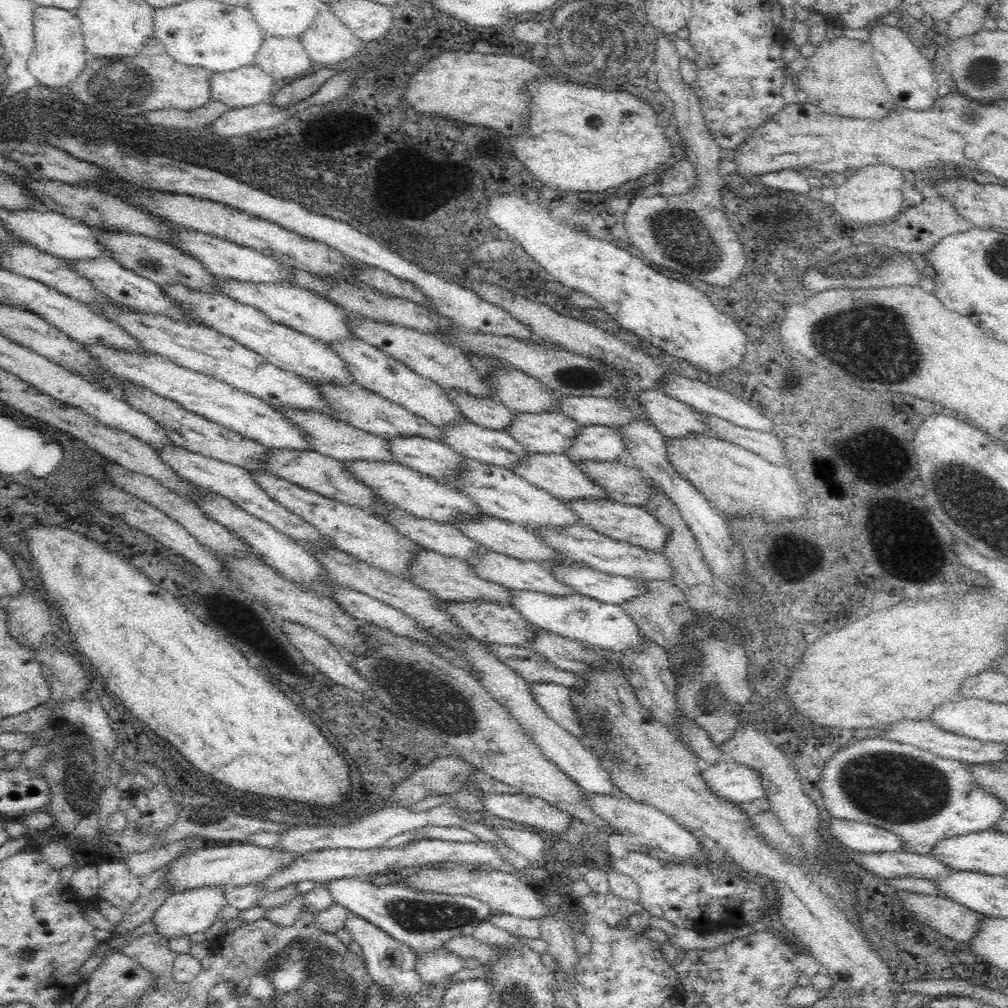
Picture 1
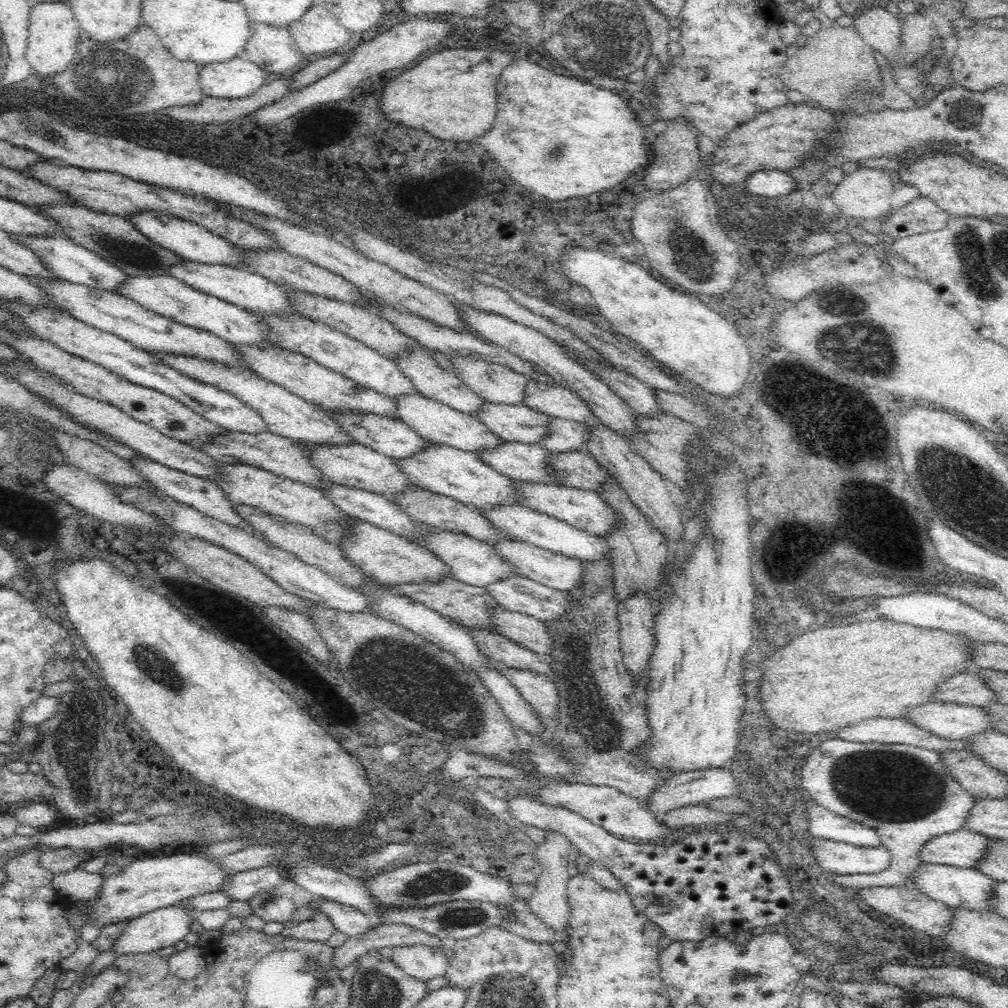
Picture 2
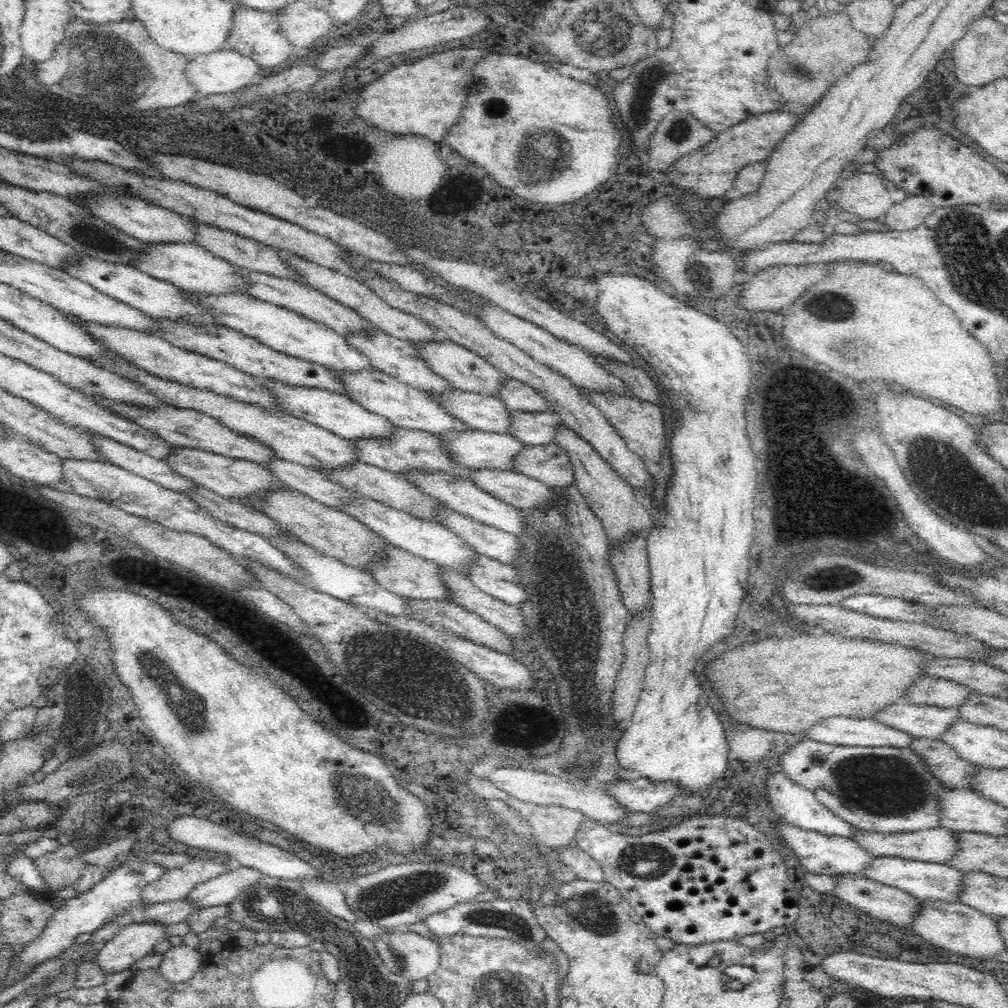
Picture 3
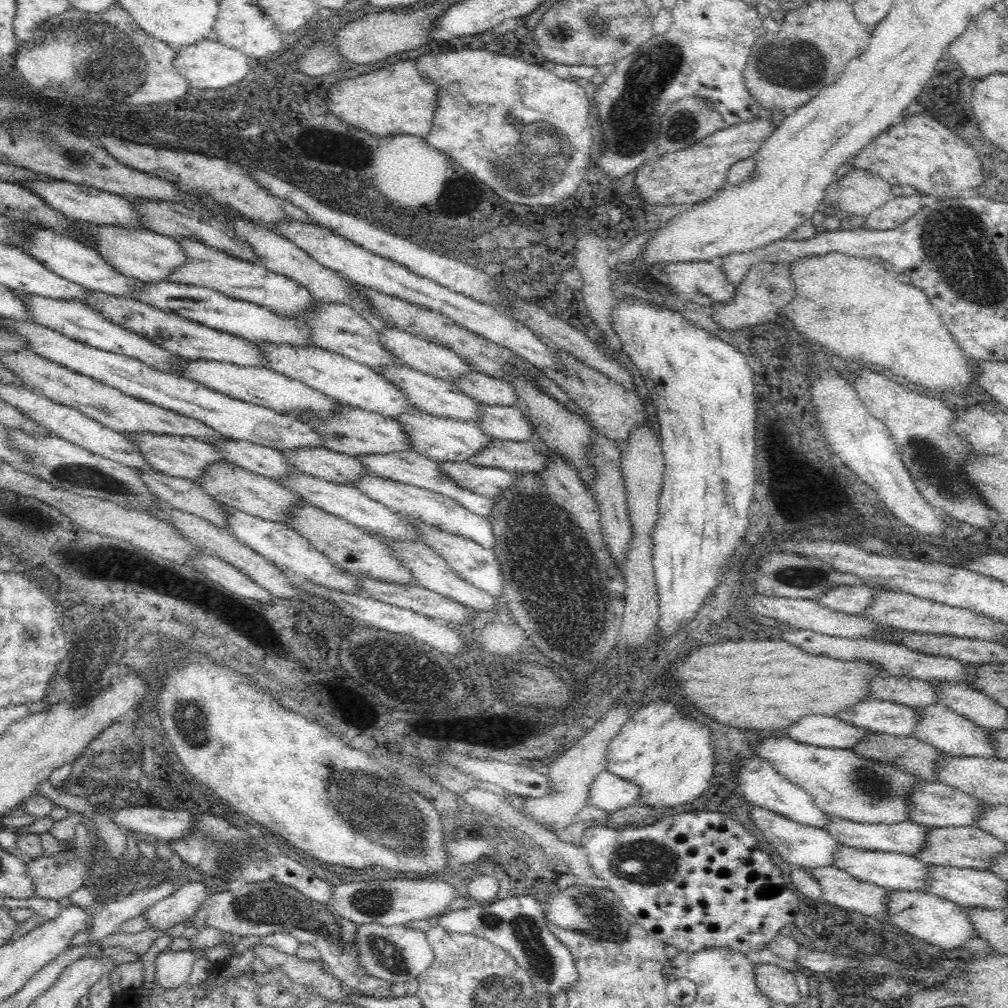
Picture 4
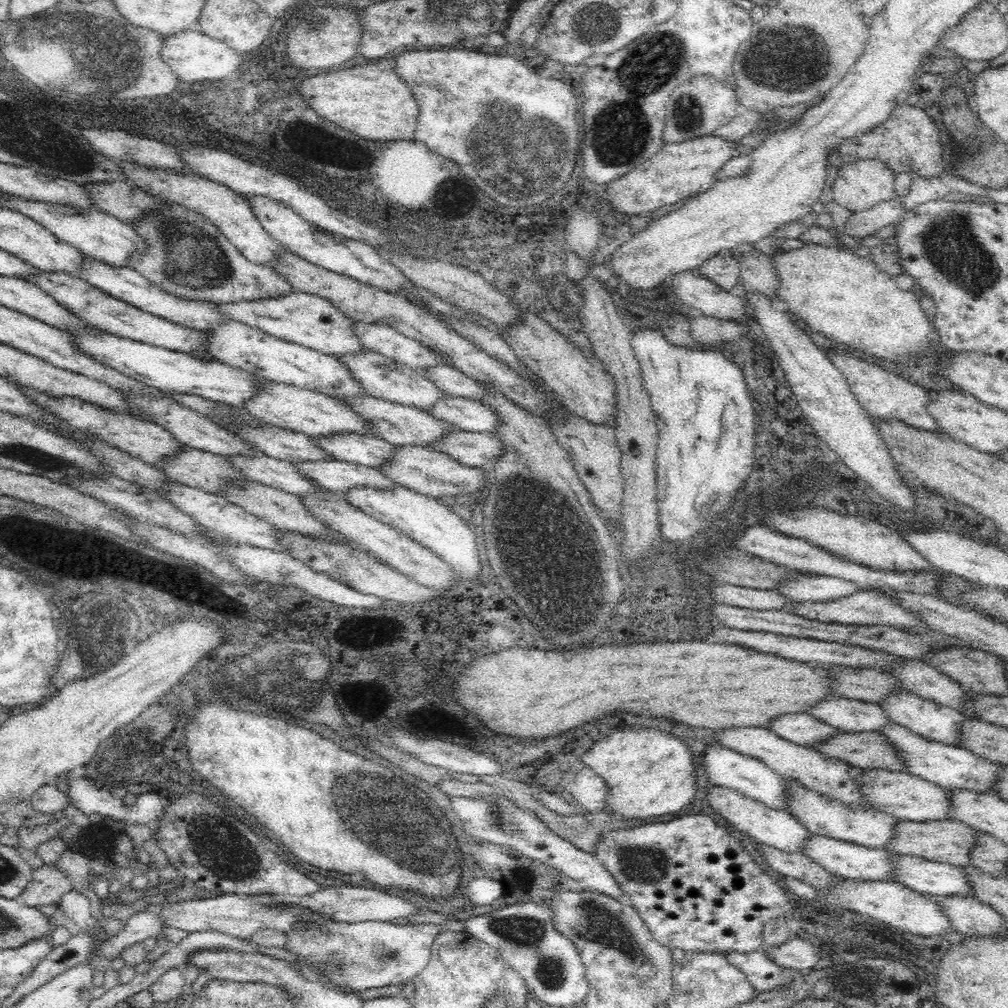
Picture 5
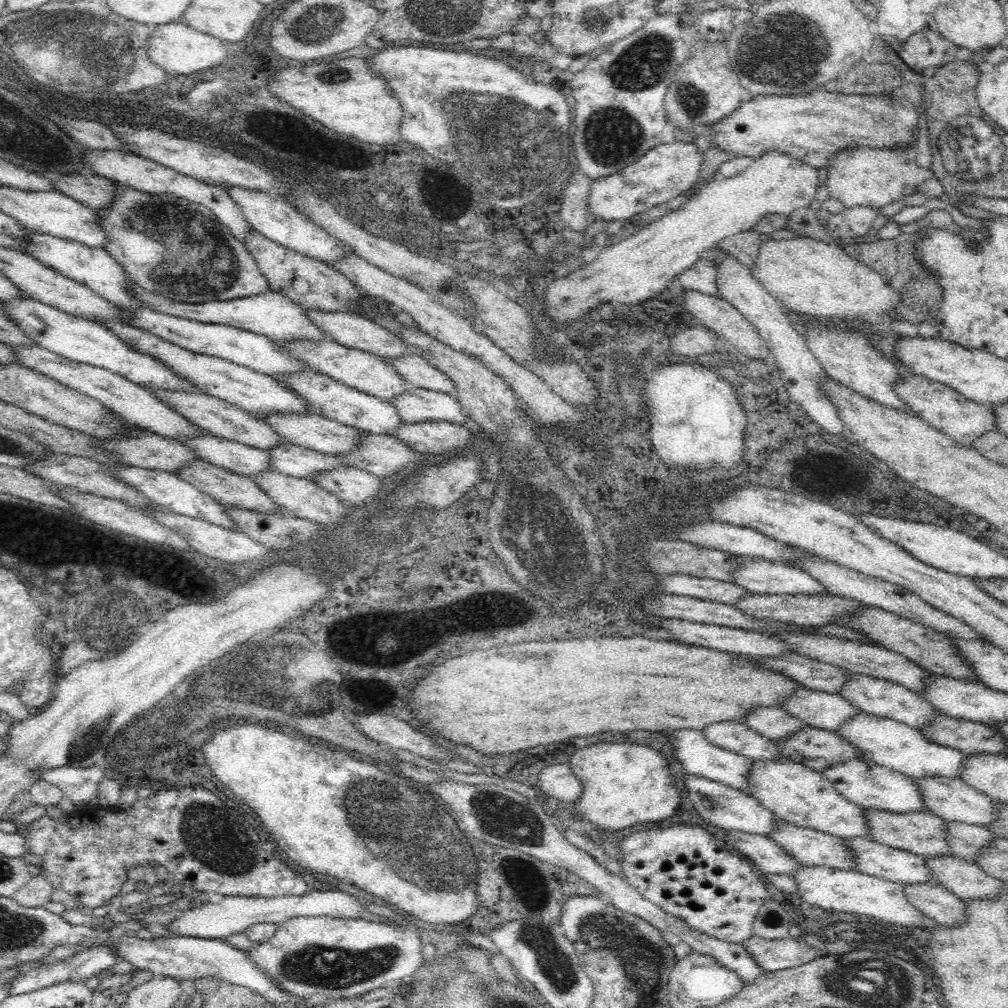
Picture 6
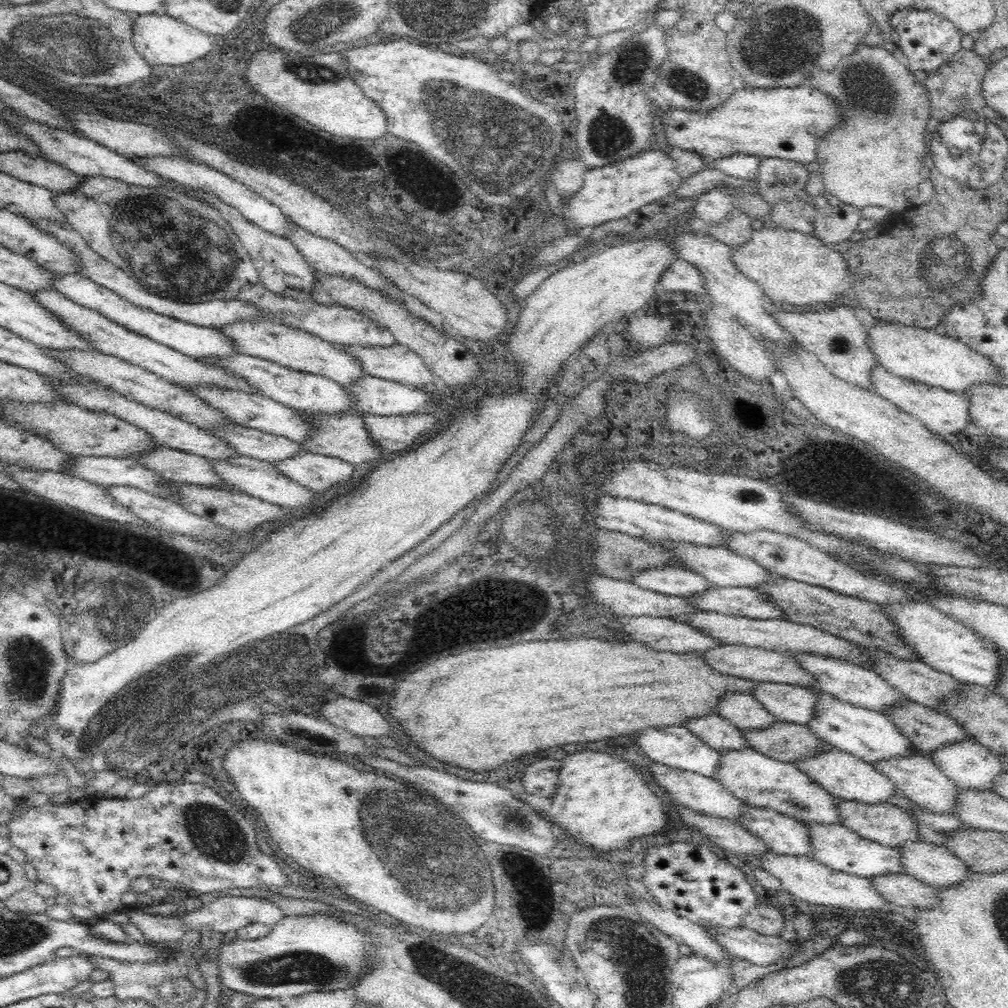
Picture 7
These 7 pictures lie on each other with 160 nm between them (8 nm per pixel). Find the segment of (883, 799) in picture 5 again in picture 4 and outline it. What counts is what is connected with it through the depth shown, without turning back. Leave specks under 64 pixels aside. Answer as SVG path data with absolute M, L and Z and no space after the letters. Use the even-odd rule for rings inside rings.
M938 780L934 782L920 781L913 790L912 796L908 798L908 803L912 807L909 820L930 828L976 826L975 822L982 817L989 805L981 799L973 798Z

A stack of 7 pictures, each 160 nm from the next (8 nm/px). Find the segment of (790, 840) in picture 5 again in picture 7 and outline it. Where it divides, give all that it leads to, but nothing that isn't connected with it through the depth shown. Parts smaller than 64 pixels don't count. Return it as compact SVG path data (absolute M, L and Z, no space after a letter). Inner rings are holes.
M650 762L650 772L652 772L656 784L668 790L668 794L676 804L680 804L680 806L684 806L693 812L739 822L746 812L746 808L750 808L748 804L744 803L742 799L736 798L714 777L704 777L700 774L685 772L656 762Z

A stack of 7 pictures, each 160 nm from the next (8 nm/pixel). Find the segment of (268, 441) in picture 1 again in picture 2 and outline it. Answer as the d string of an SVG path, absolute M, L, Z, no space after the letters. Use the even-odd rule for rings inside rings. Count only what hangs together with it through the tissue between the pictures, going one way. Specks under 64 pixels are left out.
M10 301L4 303L8 304L8 309L12 313L16 313L18 317L22 317L22 321L35 334L39 334L41 338L54 343L58 348L74 356L103 366L106 370L133 384L144 386L145 388L156 390L161 394L175 398L194 412L207 418L210 422L221 426L222 429L238 431L244 434L258 434L269 431L264 419L260 416L260 412L250 408L250 406L238 400L234 395L226 393L224 389L200 382L164 364L161 360L157 359L155 353L142 350L115 334L98 330L73 318L71 315L59 314L52 310L33 310L29 306L23 306L22 303L10 303Z

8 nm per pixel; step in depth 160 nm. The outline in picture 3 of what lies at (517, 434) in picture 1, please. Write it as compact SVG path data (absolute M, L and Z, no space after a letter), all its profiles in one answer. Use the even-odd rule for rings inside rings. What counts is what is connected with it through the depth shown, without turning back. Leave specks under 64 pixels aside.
M454 389L434 399L468 429L500 434L512 432L512 410L497 396Z

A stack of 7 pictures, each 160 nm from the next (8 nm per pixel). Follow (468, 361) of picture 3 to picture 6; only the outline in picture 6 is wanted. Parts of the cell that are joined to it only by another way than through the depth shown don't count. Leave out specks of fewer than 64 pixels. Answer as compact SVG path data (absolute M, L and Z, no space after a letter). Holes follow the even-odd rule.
M311 310L308 311L308 316L312 322L330 336L337 344L354 348L360 351L368 352L383 358L400 358L408 354L406 344L392 332L386 330L372 319L362 316L362 314L348 312L328 312Z

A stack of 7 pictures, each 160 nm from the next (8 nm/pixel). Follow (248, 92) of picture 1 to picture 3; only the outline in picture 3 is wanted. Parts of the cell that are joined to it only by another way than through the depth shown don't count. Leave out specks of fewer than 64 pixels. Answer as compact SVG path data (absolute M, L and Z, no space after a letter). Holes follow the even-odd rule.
M227 47L220 52L191 58L186 67L185 75L194 84L198 94L226 94L226 92L240 91L256 82L256 78L260 78L259 71L261 68L258 66L259 64L250 58Z

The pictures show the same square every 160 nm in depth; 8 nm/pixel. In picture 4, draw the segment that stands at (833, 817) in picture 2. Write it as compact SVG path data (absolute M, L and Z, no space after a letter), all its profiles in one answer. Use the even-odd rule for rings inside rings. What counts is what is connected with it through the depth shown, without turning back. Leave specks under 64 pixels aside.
M759 756L746 758L742 762L742 766L738 768L738 776L735 778L735 781L738 791L744 795L746 801L752 806L770 810L794 822L814 826L819 829L825 829L827 822L832 818L830 814L824 813L822 809L814 805L814 800L806 790L792 784L790 780L780 775L768 760Z

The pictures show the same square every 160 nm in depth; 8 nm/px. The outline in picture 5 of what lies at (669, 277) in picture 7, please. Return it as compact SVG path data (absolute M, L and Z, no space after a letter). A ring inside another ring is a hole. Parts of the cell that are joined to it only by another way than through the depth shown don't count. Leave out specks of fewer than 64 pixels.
M723 252L714 255L695 271L712 280L724 291L730 291L739 284L740 261L738 261L738 256L732 255L732 252Z

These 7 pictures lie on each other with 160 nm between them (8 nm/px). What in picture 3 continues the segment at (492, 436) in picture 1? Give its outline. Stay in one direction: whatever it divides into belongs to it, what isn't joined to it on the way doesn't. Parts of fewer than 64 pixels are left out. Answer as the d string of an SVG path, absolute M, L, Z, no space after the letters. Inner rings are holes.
M378 369L338 375L343 380L347 394L353 401L358 402L374 414L384 416L390 423L394 424L394 427L426 432L436 436L446 432L464 433L469 430L462 421L454 417L454 414L450 414L439 402L430 398L426 391L404 384L392 375Z

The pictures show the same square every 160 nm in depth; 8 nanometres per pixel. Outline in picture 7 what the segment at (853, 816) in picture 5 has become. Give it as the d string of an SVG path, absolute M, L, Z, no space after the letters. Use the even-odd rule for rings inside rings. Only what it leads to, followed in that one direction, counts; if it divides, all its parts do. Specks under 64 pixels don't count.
M752 748L726 750L722 751L720 768L714 778L750 807L768 808L804 824L814 821L820 825L843 825L838 809L840 800L826 793L822 786L800 771L794 763L769 758Z

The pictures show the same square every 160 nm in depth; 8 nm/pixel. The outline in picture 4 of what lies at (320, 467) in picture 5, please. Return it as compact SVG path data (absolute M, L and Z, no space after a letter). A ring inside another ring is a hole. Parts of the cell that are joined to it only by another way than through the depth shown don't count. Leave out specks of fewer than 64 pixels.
M366 473L355 486L370 498L385 504L390 510L399 512L402 516L418 519L420 522L428 523L434 527L446 531L452 535L458 535L476 543L480 546L494 551L496 546L496 537L492 532L492 525L486 517L474 514L466 508L456 503L454 499L432 491L424 490L412 485L406 485L393 480L377 477L376 475Z

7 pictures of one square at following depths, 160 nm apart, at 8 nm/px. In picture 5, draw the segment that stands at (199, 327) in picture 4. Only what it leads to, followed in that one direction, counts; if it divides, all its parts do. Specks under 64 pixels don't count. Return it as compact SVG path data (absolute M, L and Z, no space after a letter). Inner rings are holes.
M43 272L40 276L32 278L30 283L37 285L54 298L56 302L59 302L61 306L70 310L70 313L74 313L82 321L99 328L99 330L174 352L209 354L209 340L207 340L205 331L188 328L176 322L169 322L162 317L146 313L132 305L128 305L127 302L104 293L104 291L83 279L71 278L69 274L63 274L62 272L54 272L54 274Z

